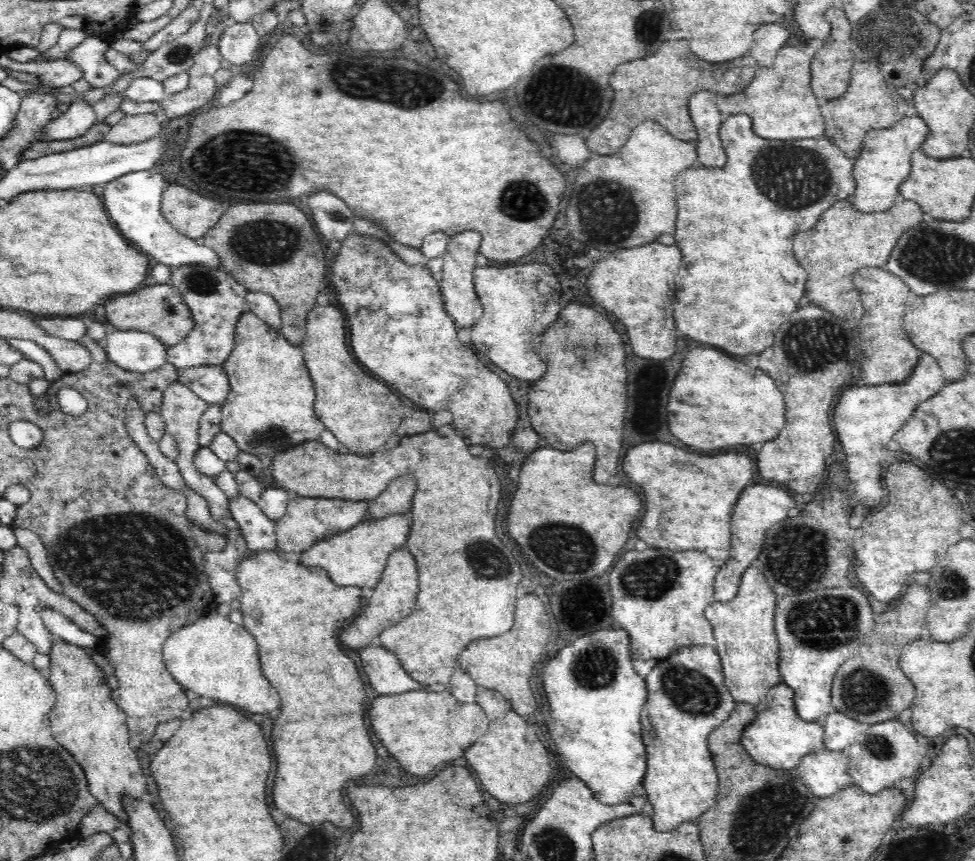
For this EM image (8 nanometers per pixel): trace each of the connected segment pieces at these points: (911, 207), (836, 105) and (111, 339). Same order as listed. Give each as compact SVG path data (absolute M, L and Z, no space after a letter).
M896 196L896 202L892 208L882 212L864 213L856 210L850 200L840 200L820 215L818 224L812 230L806 230L804 234L798 234L794 238L794 254L802 268L806 268L808 280L804 286L804 296L808 298L810 305L823 308L838 318L844 320L860 319L863 315L863 302L860 293L853 285L853 274L865 267L885 267L888 257L898 242L898 239L908 230L922 220L920 206L904 197Z
M855 59L851 81L846 92L832 101L821 100L819 107L825 122L824 137L840 147L846 156L856 159L863 148L865 135L872 129L888 128L906 116L910 101L897 92L897 87L884 80L878 65Z
M117 329L107 336L104 349L108 360L130 372L152 372L167 362L167 348L152 334L136 330L120 331Z

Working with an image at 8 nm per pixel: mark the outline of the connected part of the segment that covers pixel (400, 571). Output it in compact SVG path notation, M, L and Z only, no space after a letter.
M396 549L390 553L388 562L380 577L380 582L373 588L368 603L362 614L356 614L353 621L338 634L338 640L348 648L366 648L372 638L376 638L385 628L390 628L414 608L419 591L416 559L408 549Z

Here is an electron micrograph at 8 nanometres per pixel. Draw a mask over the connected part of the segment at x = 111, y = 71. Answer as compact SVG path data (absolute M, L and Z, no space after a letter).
M86 37L74 50L68 52L69 58L82 71L82 77L92 88L100 88L112 83L118 71L106 59L110 43L100 38Z

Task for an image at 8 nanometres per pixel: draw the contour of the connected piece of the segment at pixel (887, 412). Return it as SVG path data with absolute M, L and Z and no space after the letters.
M924 354L920 356L912 376L900 383L879 384L876 386L854 386L846 388L838 400L833 420L836 426L836 434L840 438L840 444L848 458L848 474L846 478L846 492L853 498L870 508L884 500L886 490L882 488L882 464L880 456L890 438L910 420L912 412L932 398L936 392L944 386L944 374L938 366L938 362Z

